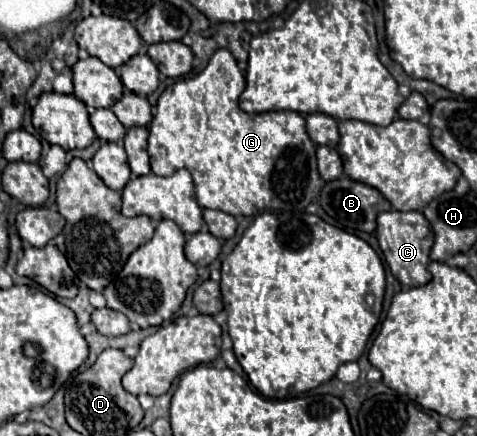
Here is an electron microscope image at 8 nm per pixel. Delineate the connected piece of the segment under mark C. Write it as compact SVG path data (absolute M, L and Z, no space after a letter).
M382 212L378 214L378 228L376 228L376 238L380 244L380 250L386 258L386 264L392 272L392 276L402 284L402 286L424 286L430 282L430 250L434 244L434 234L430 230L430 222L424 218L422 212Z

